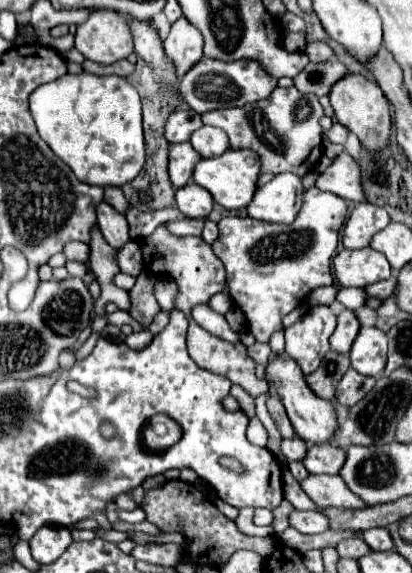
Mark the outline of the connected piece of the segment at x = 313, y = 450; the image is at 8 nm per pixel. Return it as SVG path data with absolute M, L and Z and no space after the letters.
M328 444L328 446L310 446L306 452L306 458L302 460L306 470L310 474L330 474L336 476L340 474L344 462L346 462L346 452Z

